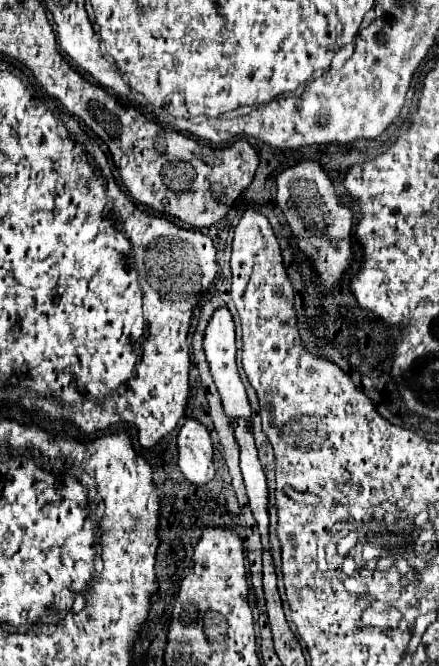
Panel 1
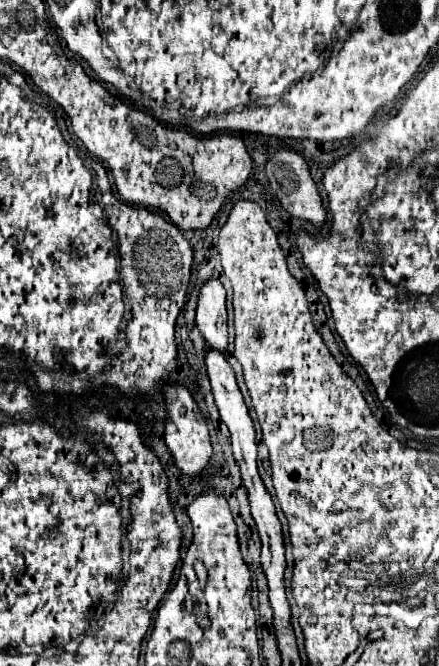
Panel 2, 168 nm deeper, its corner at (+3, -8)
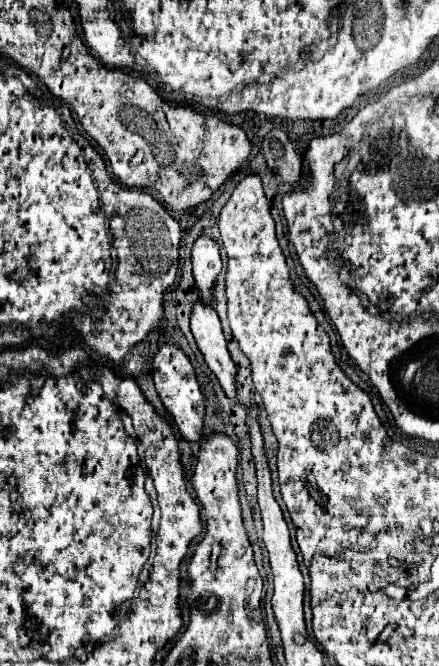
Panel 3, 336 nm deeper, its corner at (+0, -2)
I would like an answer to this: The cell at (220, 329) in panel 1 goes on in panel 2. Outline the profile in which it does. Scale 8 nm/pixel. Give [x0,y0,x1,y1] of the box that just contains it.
[196,280,228,354]

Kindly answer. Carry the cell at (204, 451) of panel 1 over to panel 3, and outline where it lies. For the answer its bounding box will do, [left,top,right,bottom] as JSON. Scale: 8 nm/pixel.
[153,344,203,442]

